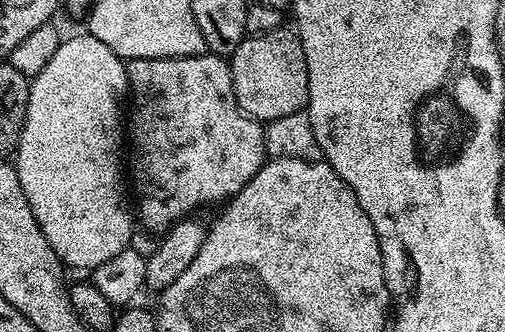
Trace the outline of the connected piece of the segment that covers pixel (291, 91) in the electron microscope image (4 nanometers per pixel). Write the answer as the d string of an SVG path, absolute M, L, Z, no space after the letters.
M282 27L246 36L239 47L235 47L229 70L239 107L256 121L268 123L282 115L295 115L308 106L307 59L303 55L301 41L292 28Z

